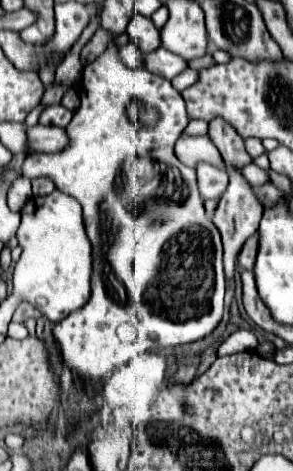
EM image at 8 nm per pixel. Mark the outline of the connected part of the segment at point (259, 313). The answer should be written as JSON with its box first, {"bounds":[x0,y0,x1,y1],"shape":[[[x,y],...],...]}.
{"bounds":[242,271,272,333],"shape":[[[242,271],[242,289],[244,289],[244,309],[248,313],[248,317],[262,327],[264,331],[272,333],[272,315],[268,311],[268,307],[262,303],[262,299],[256,293],[256,281],[254,281],[254,273],[252,271]]]}

